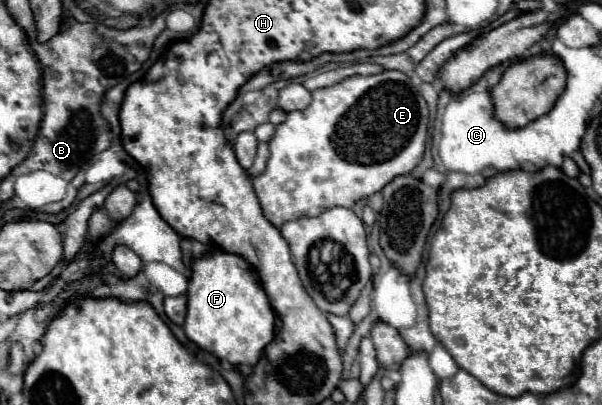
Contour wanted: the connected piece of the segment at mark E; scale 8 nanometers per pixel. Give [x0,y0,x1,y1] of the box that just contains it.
[252,71,428,227]

